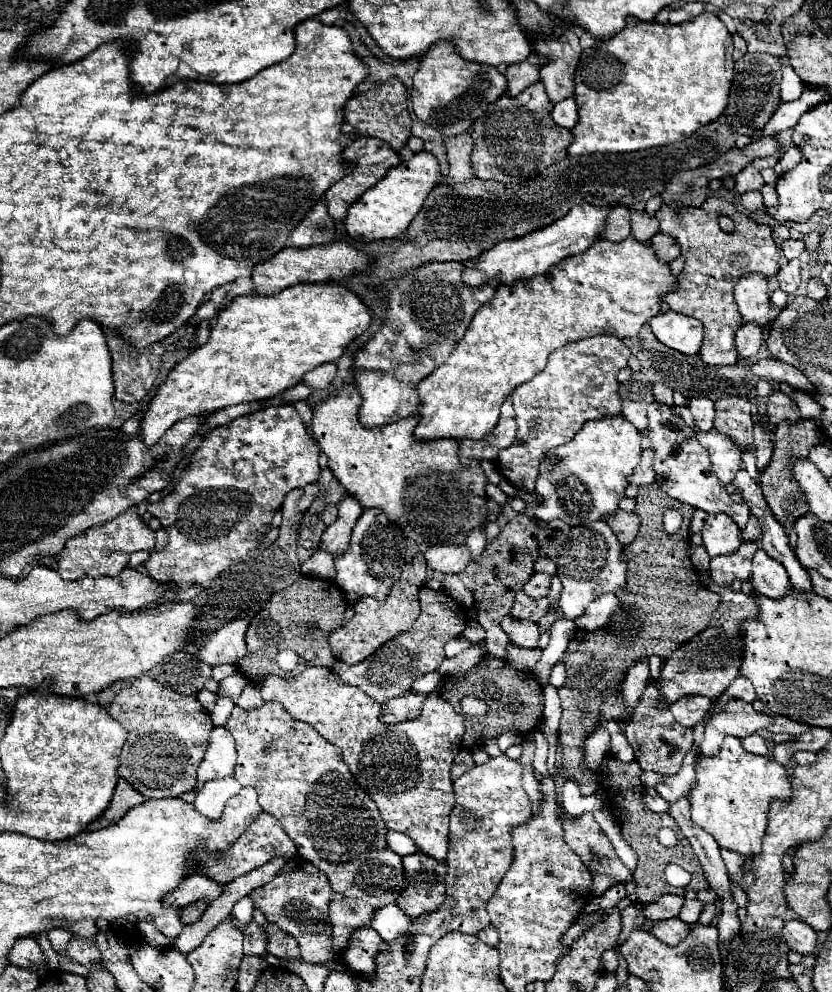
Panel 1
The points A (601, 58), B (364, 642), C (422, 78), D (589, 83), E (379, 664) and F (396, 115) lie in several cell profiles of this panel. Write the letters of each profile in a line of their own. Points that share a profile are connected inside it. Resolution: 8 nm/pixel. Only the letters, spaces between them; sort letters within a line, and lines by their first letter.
A D
B
C
E
F

